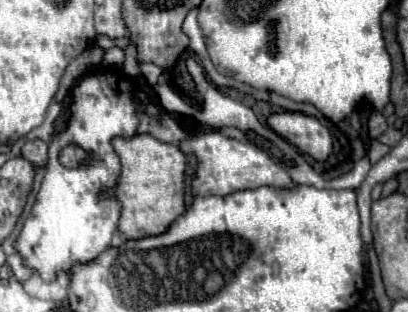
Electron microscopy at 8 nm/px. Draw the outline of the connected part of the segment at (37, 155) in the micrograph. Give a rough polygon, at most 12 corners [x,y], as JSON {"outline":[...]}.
{"outline":[[28,140],[22,156],[34,166],[48,160],[48,144],[44,140]]}

